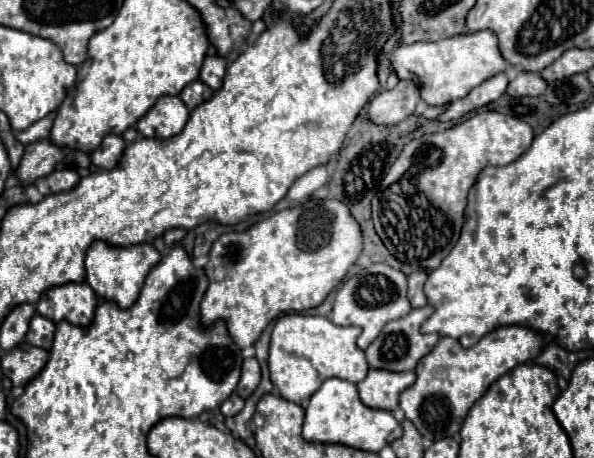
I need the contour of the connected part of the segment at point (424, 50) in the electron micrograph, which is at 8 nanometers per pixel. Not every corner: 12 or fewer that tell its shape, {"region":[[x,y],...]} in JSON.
{"region":[[490,29],[400,45],[392,69],[428,105],[466,97],[508,61]]}

